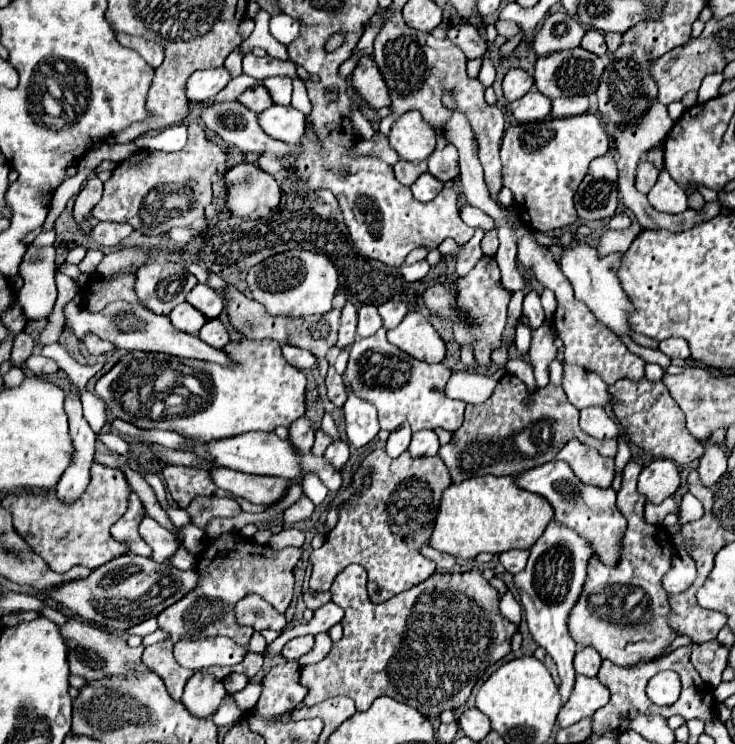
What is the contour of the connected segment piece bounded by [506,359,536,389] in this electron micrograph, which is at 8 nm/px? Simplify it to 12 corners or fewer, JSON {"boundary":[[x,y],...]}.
{"boundary":[[510,359],[506,370],[536,387],[532,365],[524,359]]}

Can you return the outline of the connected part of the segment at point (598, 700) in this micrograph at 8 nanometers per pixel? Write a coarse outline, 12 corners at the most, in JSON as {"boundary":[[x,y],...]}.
{"boundary":[[576,675],[558,725],[570,727],[592,717],[610,701],[596,677]]}

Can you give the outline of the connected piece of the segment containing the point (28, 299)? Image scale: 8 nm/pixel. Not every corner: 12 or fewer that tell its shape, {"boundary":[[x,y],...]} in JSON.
{"boundary":[[30,245],[18,303],[48,319],[58,297],[54,247]]}

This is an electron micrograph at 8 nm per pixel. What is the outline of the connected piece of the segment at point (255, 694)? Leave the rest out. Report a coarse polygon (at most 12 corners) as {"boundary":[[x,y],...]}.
{"boundary":[[248,683],[246,689],[228,693],[238,709],[246,713],[258,701],[262,683]]}

